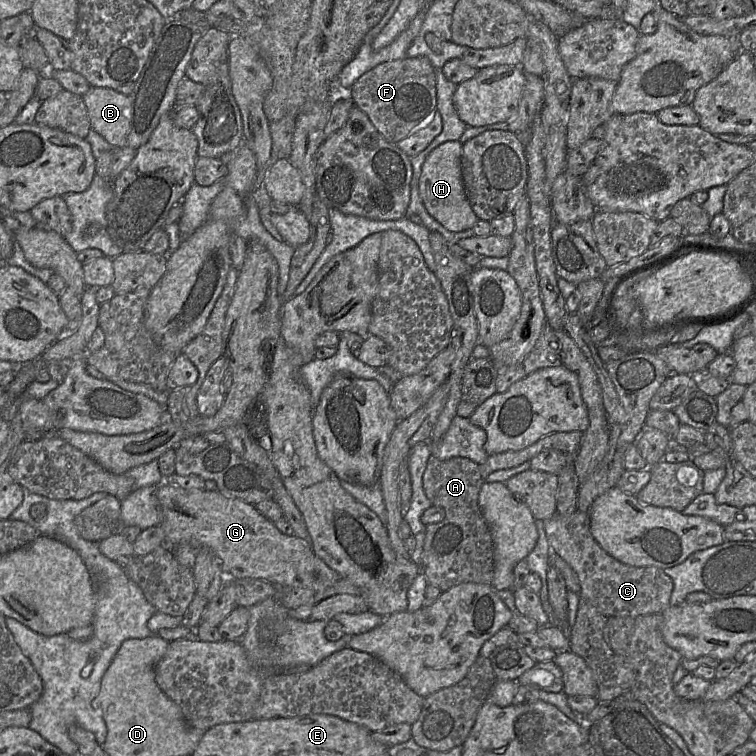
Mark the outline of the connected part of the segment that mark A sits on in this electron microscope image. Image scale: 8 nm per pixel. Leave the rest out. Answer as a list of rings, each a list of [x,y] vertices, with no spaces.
[[[431,455],[428,459],[423,475],[423,489],[432,506],[445,511],[445,517],[438,523],[426,525],[420,570],[428,583],[442,592],[465,582],[492,583],[493,540],[478,502],[483,484],[479,465],[468,458],[453,457],[444,461]]]

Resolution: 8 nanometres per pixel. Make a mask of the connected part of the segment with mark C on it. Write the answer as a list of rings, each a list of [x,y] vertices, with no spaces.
[[[576,510],[570,515],[555,514],[544,521],[550,552],[559,555],[576,572],[581,591],[579,596],[590,602],[600,613],[607,617],[640,616],[662,613],[670,606],[673,580],[664,569],[654,566],[635,567],[624,564],[603,550],[590,531],[590,513]]]

